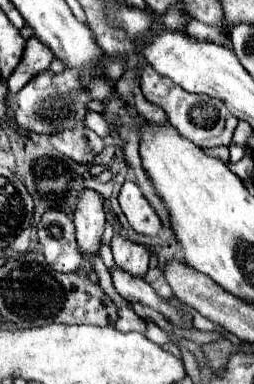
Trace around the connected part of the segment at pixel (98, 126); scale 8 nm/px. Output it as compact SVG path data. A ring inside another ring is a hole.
M89 112L87 118L83 120L83 124L85 124L85 128L93 130L93 132L99 134L101 138L105 138L105 136L109 136L109 134L113 132L113 128L111 128L111 126L105 122L105 118L103 118L101 114L97 114L97 112Z

